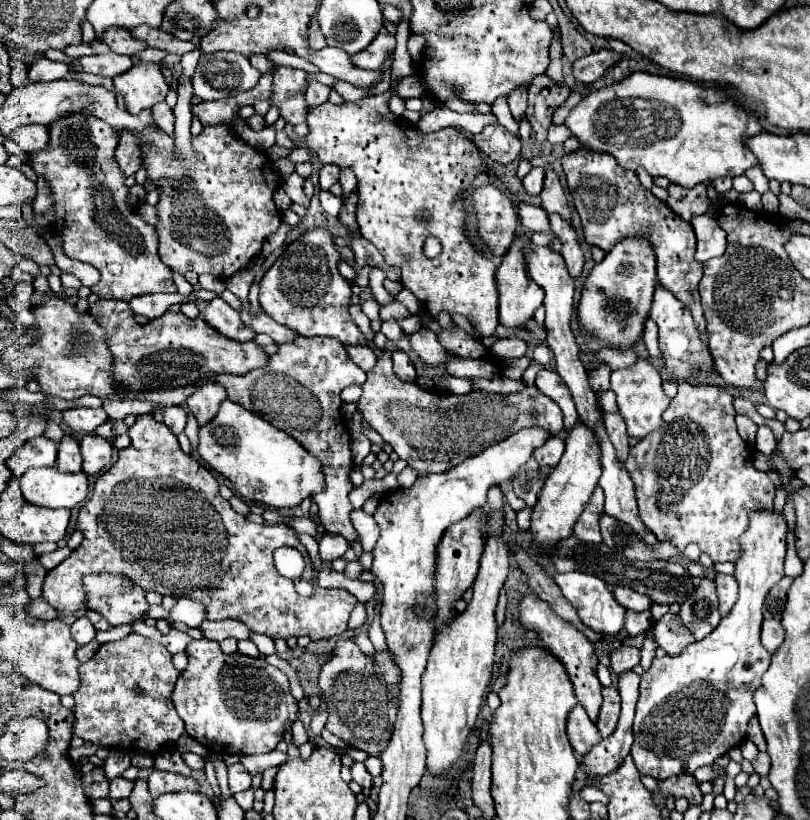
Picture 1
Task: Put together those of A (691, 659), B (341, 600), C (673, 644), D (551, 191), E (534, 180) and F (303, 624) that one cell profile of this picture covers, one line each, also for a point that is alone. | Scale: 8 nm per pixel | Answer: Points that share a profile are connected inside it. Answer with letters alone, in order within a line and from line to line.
A
B F
C
D
E

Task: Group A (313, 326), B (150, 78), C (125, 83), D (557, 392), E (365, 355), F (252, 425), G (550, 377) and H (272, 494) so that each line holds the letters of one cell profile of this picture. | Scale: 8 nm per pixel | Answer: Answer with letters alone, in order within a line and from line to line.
A
B C
D G
E
F H

